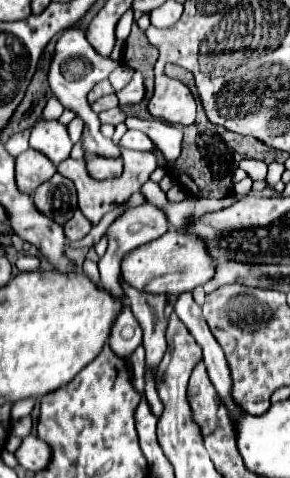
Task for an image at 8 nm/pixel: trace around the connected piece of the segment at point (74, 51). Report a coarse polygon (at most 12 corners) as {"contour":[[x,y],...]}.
{"contour":[[70,26],[56,42],[48,84],[84,120],[82,148],[120,156],[100,132],[88,92],[118,66]]}

